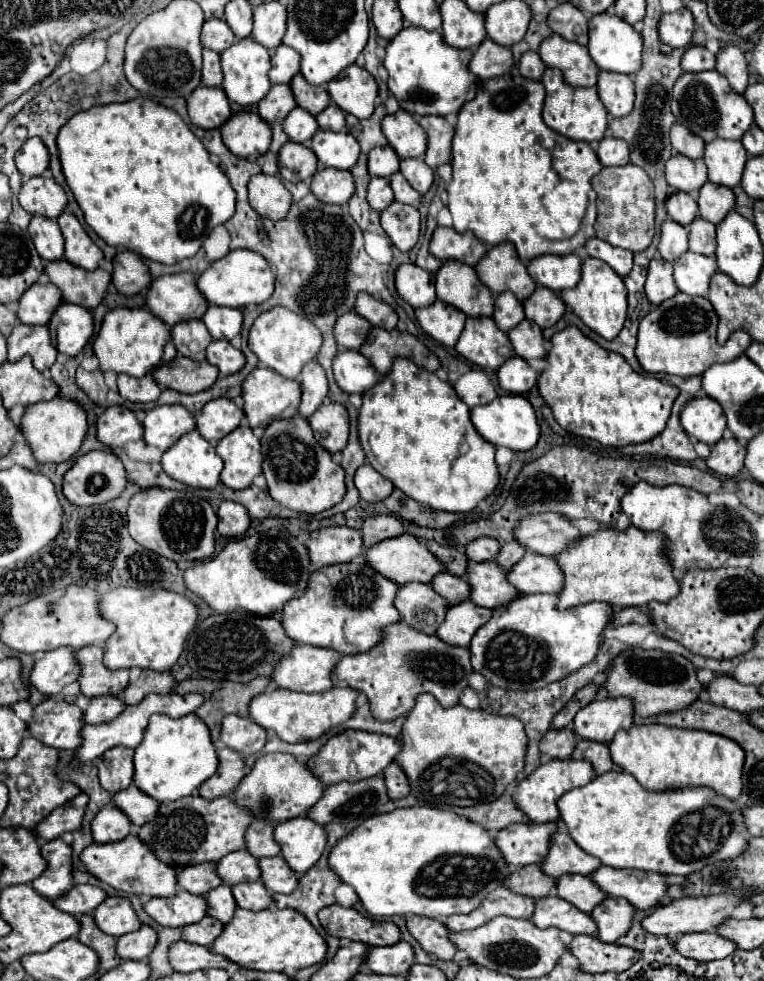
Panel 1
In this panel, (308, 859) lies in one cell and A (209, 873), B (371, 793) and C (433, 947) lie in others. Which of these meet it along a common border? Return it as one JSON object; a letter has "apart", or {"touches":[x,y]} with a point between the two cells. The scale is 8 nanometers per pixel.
{"A":"apart","B":{"touches":[314,821]},"C":"apart"}

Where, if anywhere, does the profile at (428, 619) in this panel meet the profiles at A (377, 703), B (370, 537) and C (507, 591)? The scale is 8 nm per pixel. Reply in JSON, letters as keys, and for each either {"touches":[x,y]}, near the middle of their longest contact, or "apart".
{"A":{"touches":[416,629]},"B":"apart","C":"apart"}

